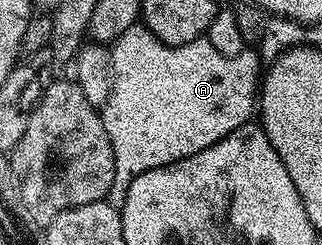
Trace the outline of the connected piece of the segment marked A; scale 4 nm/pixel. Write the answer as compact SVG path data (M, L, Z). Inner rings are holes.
M144 27L125 31L125 35L121 35L113 42L110 50L113 59L113 91L109 91L109 99L101 107L101 116L105 123L105 131L113 143L113 151L115 152L115 174L113 175L113 187L109 194L109 200L114 209L122 210L125 195L129 191L129 183L133 183L133 179L137 175L141 175L145 171L153 171L157 167L172 165L189 155L197 155L197 151L205 151L209 147L213 147L213 143L225 139L225 135L229 135L229 131L246 125L252 120L251 109L253 113L257 105L257 77L255 81L255 72L258 71L259 67L261 69L261 60L258 52L255 51L245 51L236 57L226 57L221 55L221 51L217 51L217 47L213 47L213 43L209 43L205 39L185 43L183 46L169 46L165 42L159 41L150 30Z

